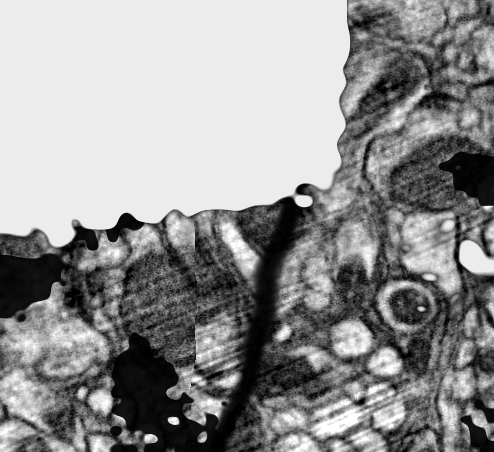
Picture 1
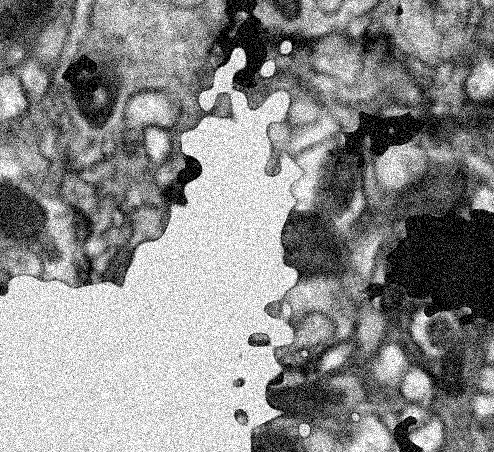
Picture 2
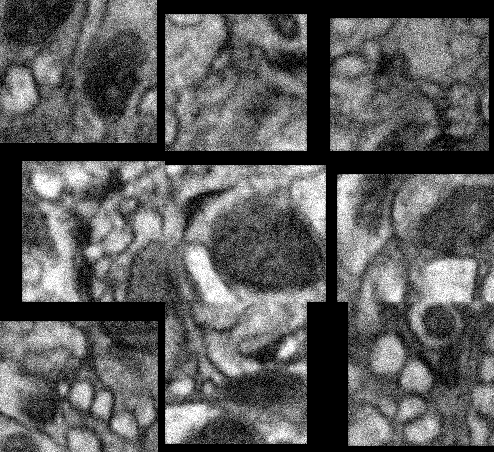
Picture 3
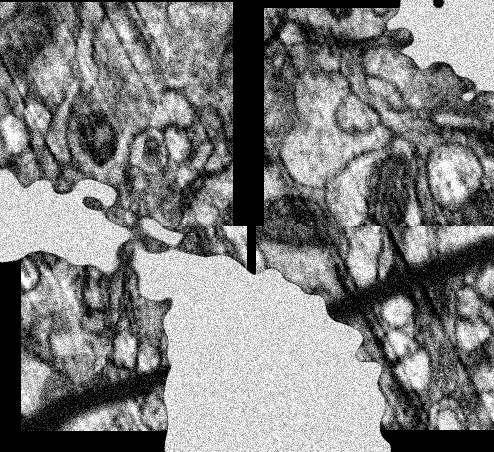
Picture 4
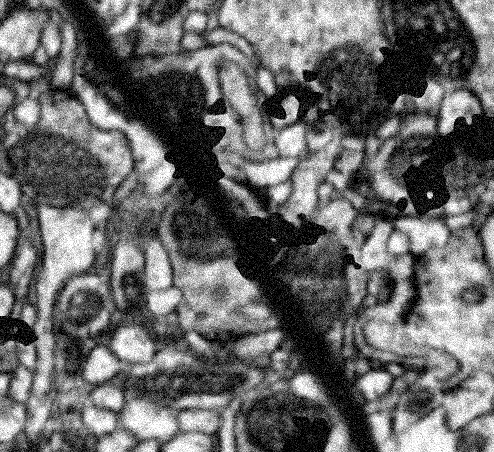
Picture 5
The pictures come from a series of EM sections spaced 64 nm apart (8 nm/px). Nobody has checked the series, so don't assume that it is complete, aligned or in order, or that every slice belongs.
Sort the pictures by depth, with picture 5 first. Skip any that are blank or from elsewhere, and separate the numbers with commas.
5, 1, 3, 2, 4

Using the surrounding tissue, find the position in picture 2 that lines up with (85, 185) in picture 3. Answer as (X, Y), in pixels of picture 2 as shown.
(42, 170)

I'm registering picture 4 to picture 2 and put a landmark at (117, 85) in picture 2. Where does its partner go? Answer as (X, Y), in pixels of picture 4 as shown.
(120, 123)

